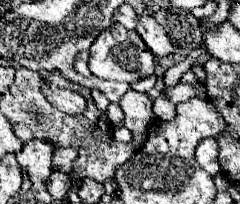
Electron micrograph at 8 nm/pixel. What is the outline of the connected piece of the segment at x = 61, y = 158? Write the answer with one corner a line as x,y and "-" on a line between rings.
58,148
58,150
54,152
52,166
54,166
54,170
70,172
74,160
76,160
76,150
74,150
74,148

